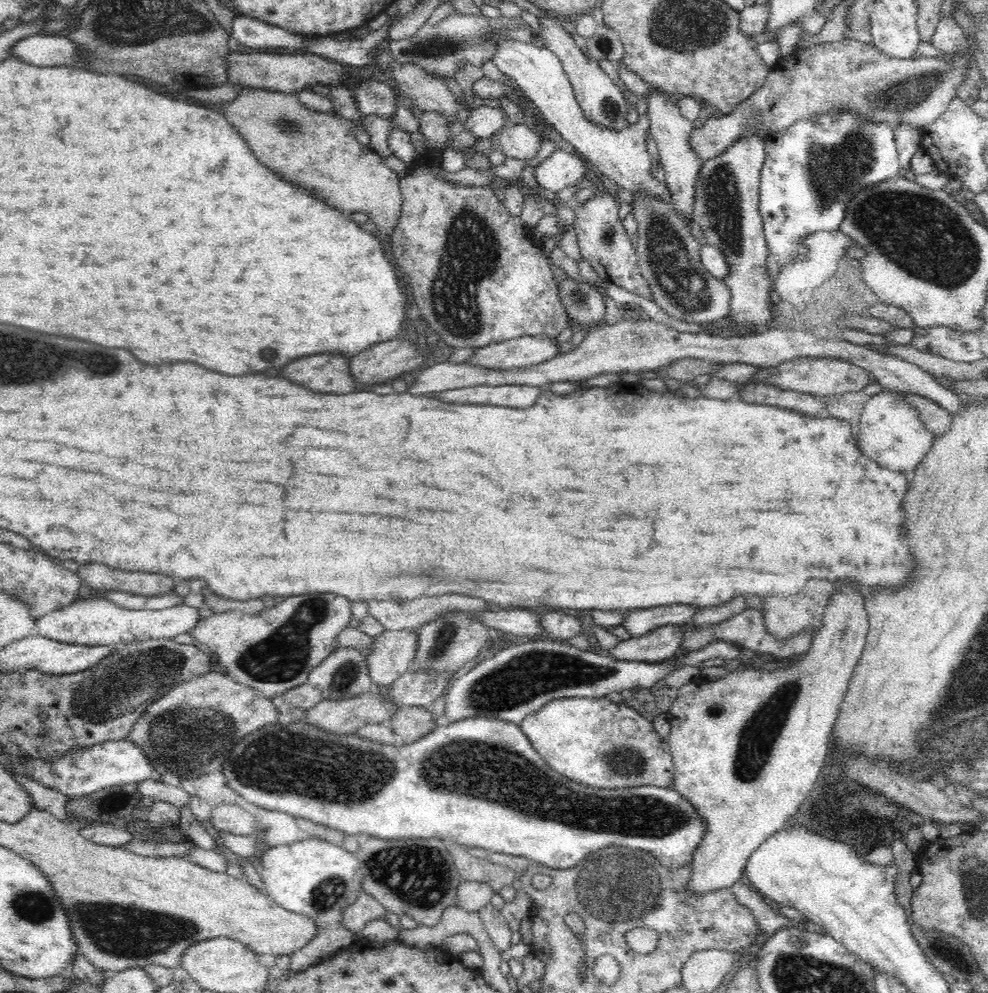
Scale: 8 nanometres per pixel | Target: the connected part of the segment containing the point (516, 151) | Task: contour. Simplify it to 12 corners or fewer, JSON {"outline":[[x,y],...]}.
{"outline":[[524,123],[490,136],[507,158],[532,160],[538,133]]}

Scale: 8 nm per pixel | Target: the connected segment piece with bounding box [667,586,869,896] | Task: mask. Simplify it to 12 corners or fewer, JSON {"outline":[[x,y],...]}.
{"outline":[[836,592],[795,665],[680,686],[687,890],[797,821],[869,629]]}

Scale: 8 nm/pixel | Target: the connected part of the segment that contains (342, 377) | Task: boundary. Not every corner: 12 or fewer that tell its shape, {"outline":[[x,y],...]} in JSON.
{"outline":[[308,356],[280,376],[314,392],[357,390],[348,356]]}

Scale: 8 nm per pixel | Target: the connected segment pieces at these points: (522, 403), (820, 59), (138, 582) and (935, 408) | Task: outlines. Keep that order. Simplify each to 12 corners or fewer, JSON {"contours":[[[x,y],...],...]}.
{"contours":[[[468,386],[439,393],[450,404],[528,408],[536,386]],[[854,38],[795,48],[692,130],[706,161],[814,114],[920,131],[968,72]],[[98,562],[80,565],[85,590],[162,596],[170,576],[122,572]],[[897,393],[917,408],[935,438],[950,430],[951,414],[916,394]]]}

